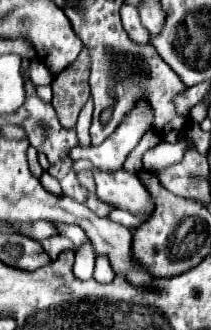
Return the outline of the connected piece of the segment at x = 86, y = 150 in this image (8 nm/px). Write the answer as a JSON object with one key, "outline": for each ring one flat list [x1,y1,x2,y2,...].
{"outline":[[137,105,137,109,133,109,133,113,129,113,129,117,125,117,125,121,121,121,111,137,105,139,99,147,75,147,70,151,69,157,76,161,76,148,82,148,79,156,89,158,97,169,117,171,123,167,131,149,135,149,141,137,149,131,149,121,153,121,153,113]]}

